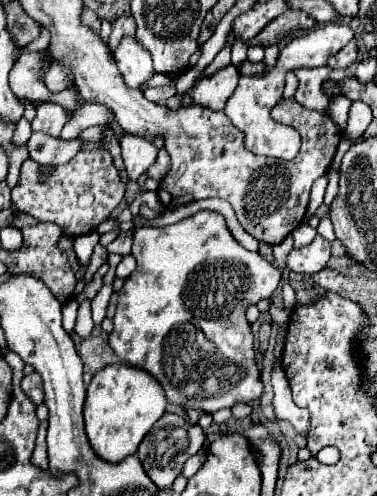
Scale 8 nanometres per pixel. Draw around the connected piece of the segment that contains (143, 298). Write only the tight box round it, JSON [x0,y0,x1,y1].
[109,210,281,414]

